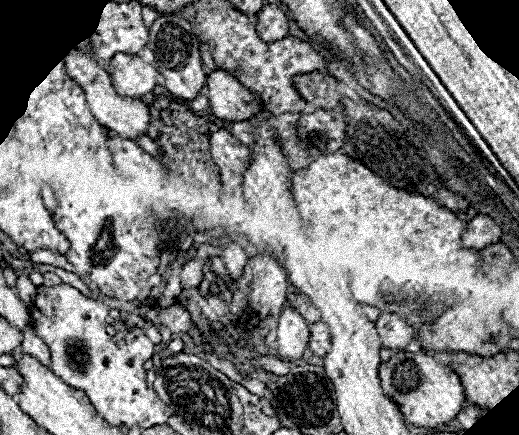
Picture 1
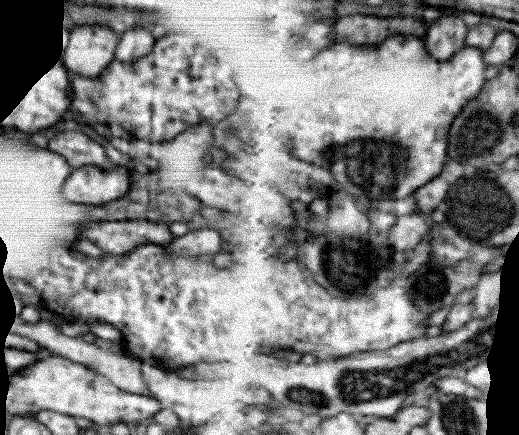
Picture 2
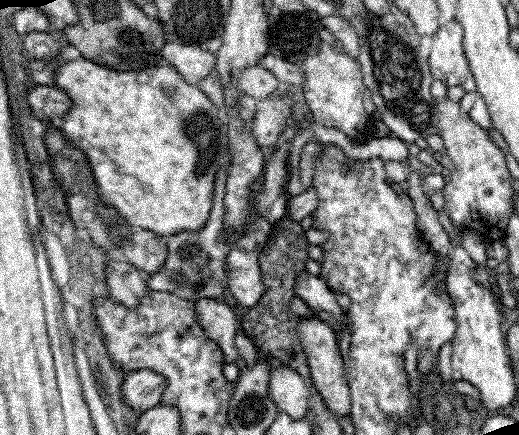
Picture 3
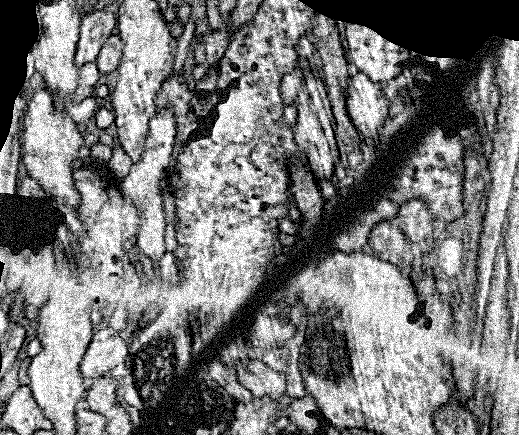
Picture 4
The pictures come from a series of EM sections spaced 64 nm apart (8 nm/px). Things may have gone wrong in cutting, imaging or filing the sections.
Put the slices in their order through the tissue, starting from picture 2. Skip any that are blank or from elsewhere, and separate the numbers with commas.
2, 4, 3, 1

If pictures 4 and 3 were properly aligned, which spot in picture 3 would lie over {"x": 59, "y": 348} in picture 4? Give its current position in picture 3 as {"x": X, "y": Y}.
{"x": 490, "y": 49}

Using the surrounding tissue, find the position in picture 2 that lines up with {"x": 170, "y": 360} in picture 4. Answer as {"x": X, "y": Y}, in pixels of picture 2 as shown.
{"x": 348, "y": 371}

